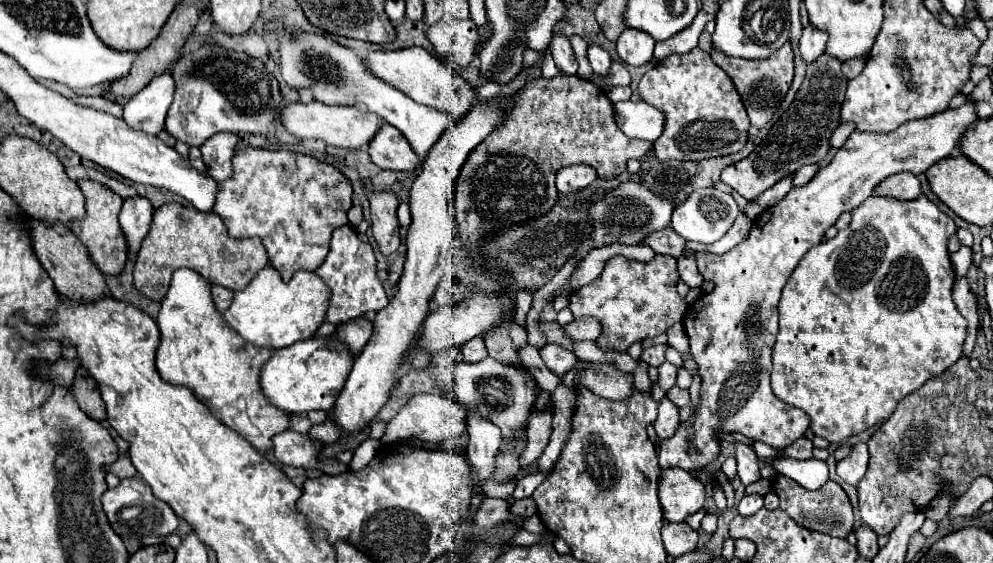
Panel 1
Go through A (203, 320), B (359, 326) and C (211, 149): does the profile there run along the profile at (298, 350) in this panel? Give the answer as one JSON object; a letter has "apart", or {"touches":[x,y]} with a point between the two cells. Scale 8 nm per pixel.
{"A":{"touches":[260,388]},"B":{"touches":[344,345]},"C":"apart"}

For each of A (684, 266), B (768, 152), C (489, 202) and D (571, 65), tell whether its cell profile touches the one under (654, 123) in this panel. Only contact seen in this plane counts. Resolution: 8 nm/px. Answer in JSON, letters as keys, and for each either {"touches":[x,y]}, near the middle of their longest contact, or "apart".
{"A":"apart","B":"apart","C":{"touches":[623,132]},"D":"apart"}

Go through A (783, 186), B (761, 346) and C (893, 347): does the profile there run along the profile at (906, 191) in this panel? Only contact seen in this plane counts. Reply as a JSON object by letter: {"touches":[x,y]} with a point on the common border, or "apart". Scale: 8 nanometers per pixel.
{"A":"apart","B":{"touches":[894,174]},"C":{"touches":[897,198]}}

